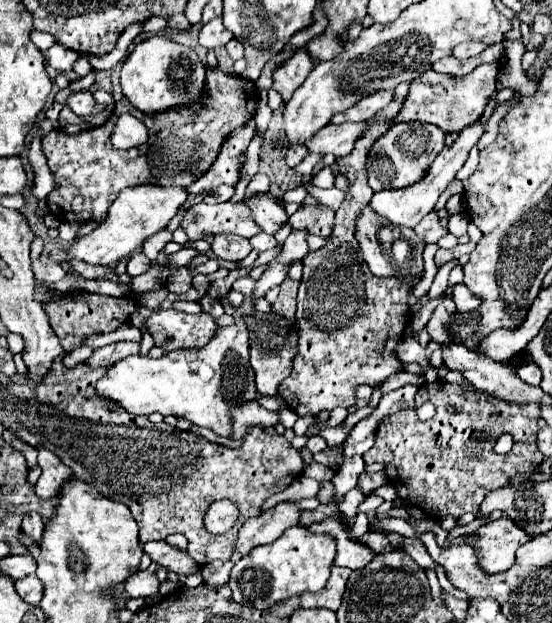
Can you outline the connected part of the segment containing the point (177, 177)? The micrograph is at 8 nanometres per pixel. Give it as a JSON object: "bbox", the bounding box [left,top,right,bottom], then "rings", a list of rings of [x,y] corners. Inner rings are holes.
{"bbox":[41,70,259,224],"rings":[[[221,70],[207,72],[207,96],[213,104],[205,110],[193,106],[179,112],[165,112],[155,118],[147,116],[145,126],[149,130],[149,140],[129,150],[115,150],[111,146],[111,130],[117,122],[115,114],[111,114],[103,126],[79,134],[67,134],[63,130],[45,134],[41,138],[43,154],[55,180],[55,188],[47,196],[49,214],[69,224],[105,220],[109,206],[123,188],[139,184],[191,186],[209,170],[229,132],[255,116],[259,98],[253,82],[239,76],[225,76]]]}

